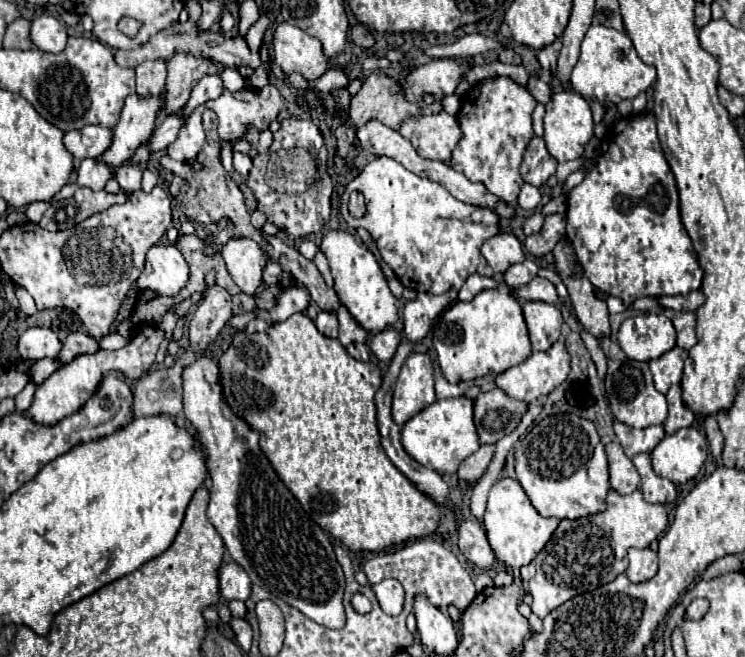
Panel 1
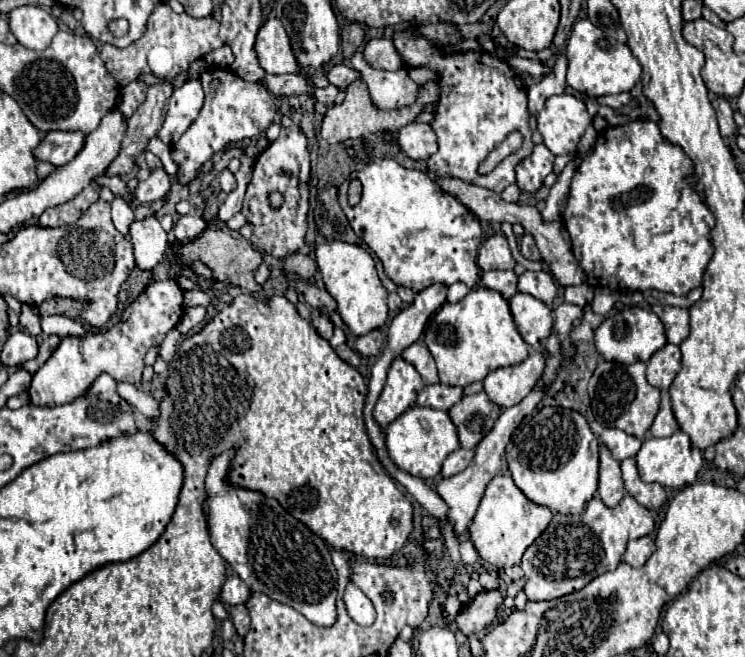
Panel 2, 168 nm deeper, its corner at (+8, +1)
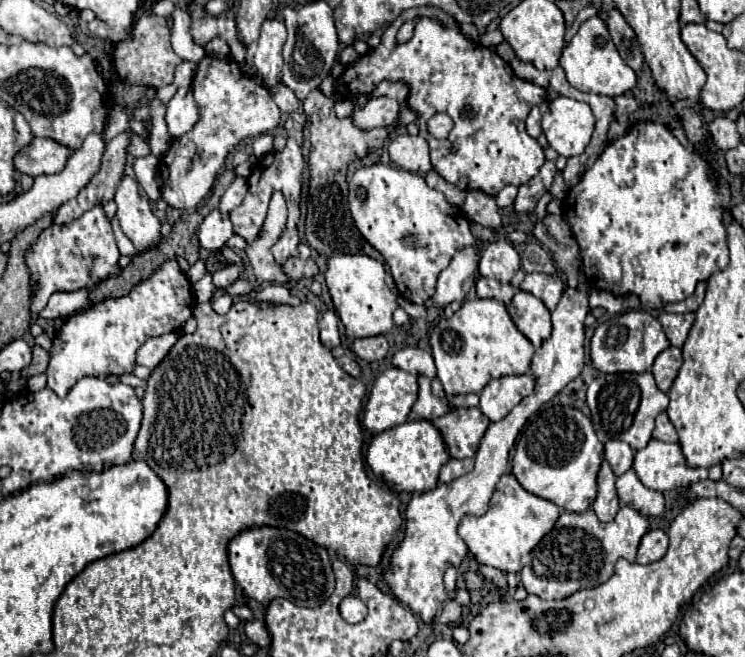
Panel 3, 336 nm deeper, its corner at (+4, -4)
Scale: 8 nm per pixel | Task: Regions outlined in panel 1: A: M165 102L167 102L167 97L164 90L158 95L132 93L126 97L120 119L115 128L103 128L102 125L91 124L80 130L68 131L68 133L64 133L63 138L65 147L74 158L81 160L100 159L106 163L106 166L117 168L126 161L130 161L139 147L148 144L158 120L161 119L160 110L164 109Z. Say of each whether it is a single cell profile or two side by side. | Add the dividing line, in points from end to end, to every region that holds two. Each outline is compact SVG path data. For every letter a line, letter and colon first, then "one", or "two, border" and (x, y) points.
A: two, border (113, 128), (112, 141), (100, 158)

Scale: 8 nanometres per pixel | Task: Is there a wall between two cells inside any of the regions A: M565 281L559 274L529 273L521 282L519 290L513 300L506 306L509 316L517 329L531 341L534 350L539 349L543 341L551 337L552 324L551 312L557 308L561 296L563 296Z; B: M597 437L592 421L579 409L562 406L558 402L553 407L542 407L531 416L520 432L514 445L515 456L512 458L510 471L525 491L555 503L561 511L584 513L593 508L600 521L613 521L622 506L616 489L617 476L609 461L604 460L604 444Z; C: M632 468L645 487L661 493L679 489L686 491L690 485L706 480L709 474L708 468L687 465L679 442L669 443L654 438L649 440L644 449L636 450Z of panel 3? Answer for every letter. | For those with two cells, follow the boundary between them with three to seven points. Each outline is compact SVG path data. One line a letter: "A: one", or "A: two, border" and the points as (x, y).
A: two, border (519, 290), (522, 289), (534, 294), (550, 312)
B: two, border (604, 460), (598, 468), (596, 476), (597, 492), (591, 503), (592, 507)
C: one

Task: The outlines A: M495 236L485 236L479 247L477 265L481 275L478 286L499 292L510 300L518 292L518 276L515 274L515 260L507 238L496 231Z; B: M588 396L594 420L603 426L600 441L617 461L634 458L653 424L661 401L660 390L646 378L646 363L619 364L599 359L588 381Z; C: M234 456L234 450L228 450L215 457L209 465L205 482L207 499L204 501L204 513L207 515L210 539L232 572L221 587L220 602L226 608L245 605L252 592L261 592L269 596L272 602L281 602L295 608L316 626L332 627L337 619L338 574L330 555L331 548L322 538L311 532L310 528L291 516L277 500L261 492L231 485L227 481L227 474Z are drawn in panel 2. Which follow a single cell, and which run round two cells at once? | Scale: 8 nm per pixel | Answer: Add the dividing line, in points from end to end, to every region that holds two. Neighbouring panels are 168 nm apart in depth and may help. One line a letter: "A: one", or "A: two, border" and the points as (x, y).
A: two, border (513, 270), (488, 269), (481, 272)
B: two, border (604, 429), (606, 427), (622, 429), (641, 441)
C: two, border (232, 573), (242, 581), (252, 591)

